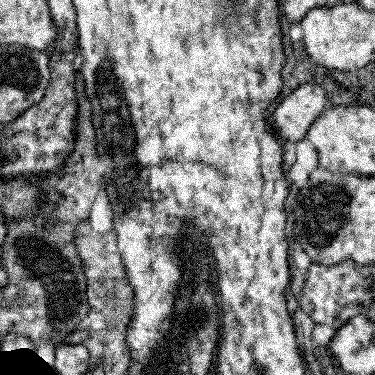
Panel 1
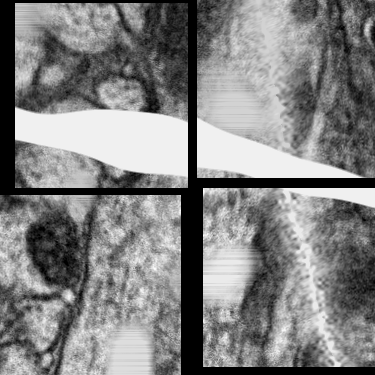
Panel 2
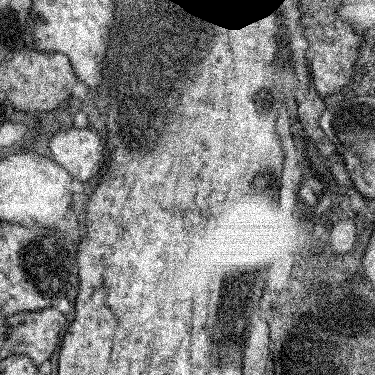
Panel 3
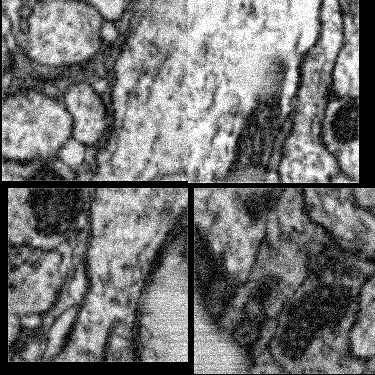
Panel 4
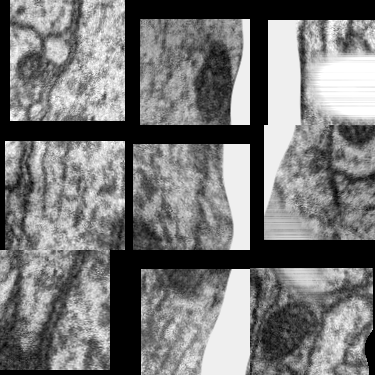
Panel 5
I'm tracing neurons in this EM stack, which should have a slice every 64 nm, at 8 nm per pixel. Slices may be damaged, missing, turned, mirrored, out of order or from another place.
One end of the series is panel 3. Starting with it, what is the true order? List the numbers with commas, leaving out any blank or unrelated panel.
3, 2, 1, 4, 5

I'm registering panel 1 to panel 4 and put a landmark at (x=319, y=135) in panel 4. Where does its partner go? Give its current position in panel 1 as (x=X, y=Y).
(x=54, y=90)

